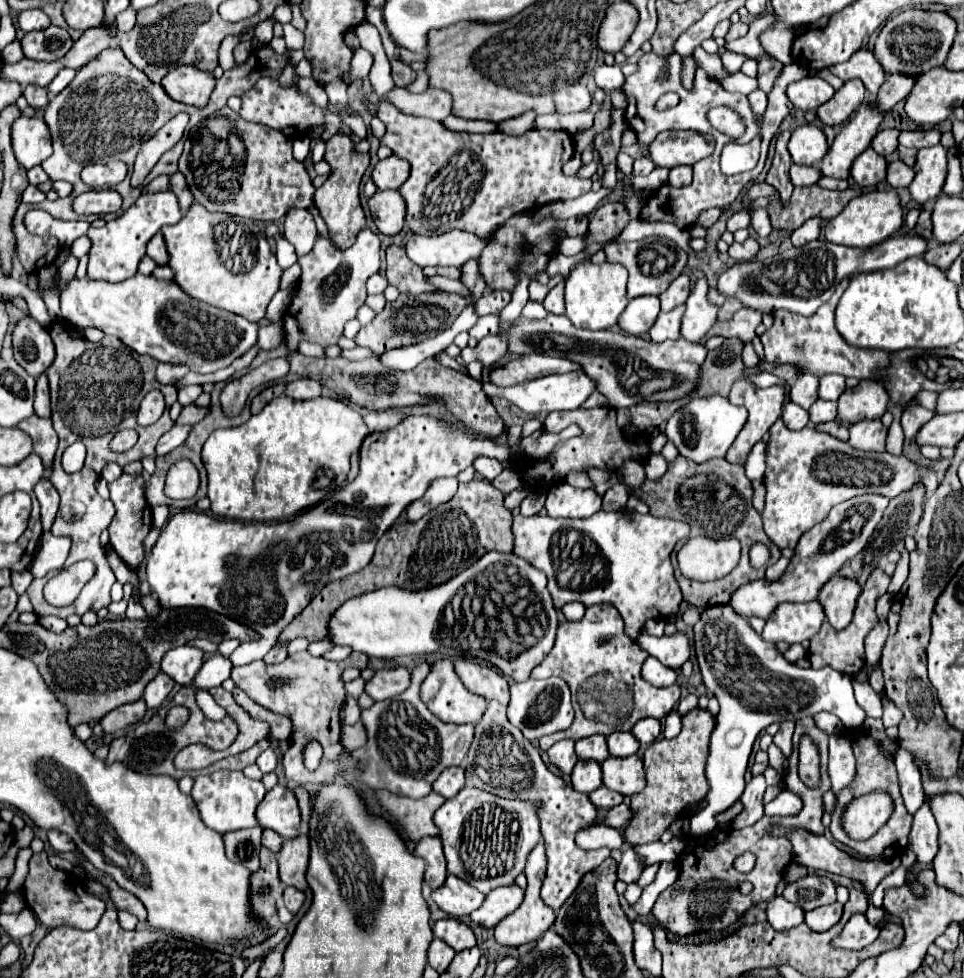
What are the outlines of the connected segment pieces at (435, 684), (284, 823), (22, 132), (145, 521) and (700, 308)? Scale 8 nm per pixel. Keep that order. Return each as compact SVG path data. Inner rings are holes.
M441 658L441 660L433 662L429 676L421 684L421 698L435 716L439 716L443 722L453 722L453 724L477 724L487 708L487 700L483 696L469 692L461 684L461 680L453 668L453 660L449 660L449 658Z
M279 784L273 790L269 790L257 806L257 820L261 828L275 830L285 840L295 838L299 834L301 814L293 790Z
M19 116L11 130L15 158L21 166L33 168L51 156L51 134L43 118Z
M123 474L119 480L115 480L115 482L109 484L109 490L111 490L111 502L115 504L115 510L117 510L113 522L109 524L111 546L119 554L119 558L131 570L135 570L139 566L141 558L143 558L141 542L149 534L149 530L151 530L151 506L147 504L145 494L143 494L143 478L141 476L135 478L135 476Z
M699 278L687 298L687 310L681 322L681 336L689 342L701 342L707 330L717 320L717 306L707 302L707 279Z

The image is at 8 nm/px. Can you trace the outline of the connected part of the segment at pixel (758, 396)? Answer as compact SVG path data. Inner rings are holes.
M739 378L729 392L729 402L737 406L745 406L749 412L743 430L739 432L735 444L729 448L725 456L725 460L743 466L751 448L763 438L763 434L781 416L783 388L781 386L755 388L749 380Z

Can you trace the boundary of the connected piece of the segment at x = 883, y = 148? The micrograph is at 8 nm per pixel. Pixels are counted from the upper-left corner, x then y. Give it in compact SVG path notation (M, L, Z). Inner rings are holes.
M893 128L893 130L881 130L881 132L875 134L875 138L871 142L871 148L875 152L879 152L881 156L889 156L897 148L897 136L899 136L897 128Z

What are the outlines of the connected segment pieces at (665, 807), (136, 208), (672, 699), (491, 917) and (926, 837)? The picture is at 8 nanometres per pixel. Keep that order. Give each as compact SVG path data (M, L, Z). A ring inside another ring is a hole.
M695 708L681 718L683 728L681 734L673 740L657 740L649 746L643 754L643 766L647 772L647 786L643 792L631 796L631 806L637 812L629 826L625 828L625 840L631 846L655 842L661 834L669 828L669 824L691 806L705 798L707 794L707 750L709 750L709 736L715 726L713 716L709 710Z
M165 190L155 194L141 194L137 202L119 218L107 222L103 228L89 228L87 236L91 240L91 250L87 276L109 282L121 282L131 278L137 272L137 264L145 254L147 242L161 230L163 224L177 224L179 220L181 210L177 204L177 196L173 196L173 192Z
M597 604L587 608L587 614L579 622L563 622L557 628L557 640L549 656L531 672L531 678L563 678L573 692L575 720L571 728L543 736L539 740L541 750L551 748L563 738L581 740L593 734L609 736L617 730L631 730L633 724L641 718L665 718L675 704L679 702L681 688L679 684L657 688L641 678L641 664L647 658L647 652L637 646L635 640L625 636L623 620L619 612L609 604ZM601 638L609 638L607 644L601 644ZM581 688L583 688L583 710L581 710ZM603 698L603 704L601 704Z
M517 884L511 886L501 886L495 888L487 894L485 902L481 904L481 908L477 908L471 914L471 920L479 926L489 926L493 928L495 924L499 924L499 920L503 920L507 914L515 912L519 908L519 904L523 902L523 890Z
M927 800L917 810L913 818L913 828L909 834L909 848L917 854L917 862L929 866L939 850L939 829Z

